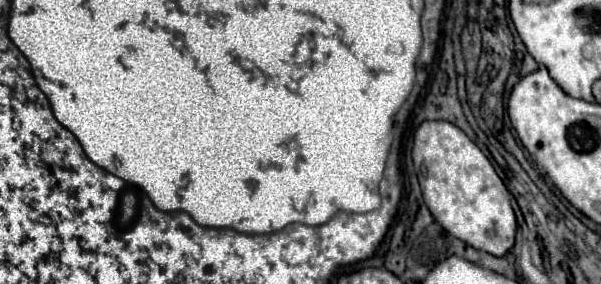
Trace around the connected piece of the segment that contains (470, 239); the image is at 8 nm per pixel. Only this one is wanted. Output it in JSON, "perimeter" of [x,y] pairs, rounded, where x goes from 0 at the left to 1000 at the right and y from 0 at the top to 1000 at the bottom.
{"perimeter":[[[707,423],[691,465],[687,577],[691,577],[691,606],[694,606],[700,676],[704,676],[714,746],[720,754],[727,789],[734,789],[750,831],[820,901],[840,901],[854,873],[860,775],[850,729],[852,687],[834,641],[834,627],[827,620],[810,549],[780,493],[780,479],[767,451],[737,423]]]}

